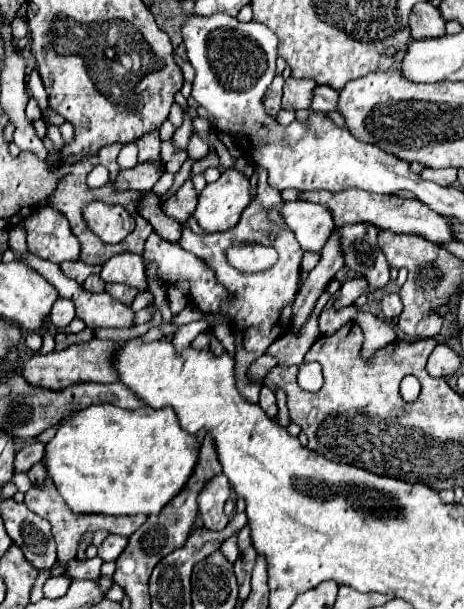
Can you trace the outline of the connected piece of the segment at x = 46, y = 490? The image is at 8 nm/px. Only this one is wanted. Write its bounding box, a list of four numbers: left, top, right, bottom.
[24,479,148,561]

